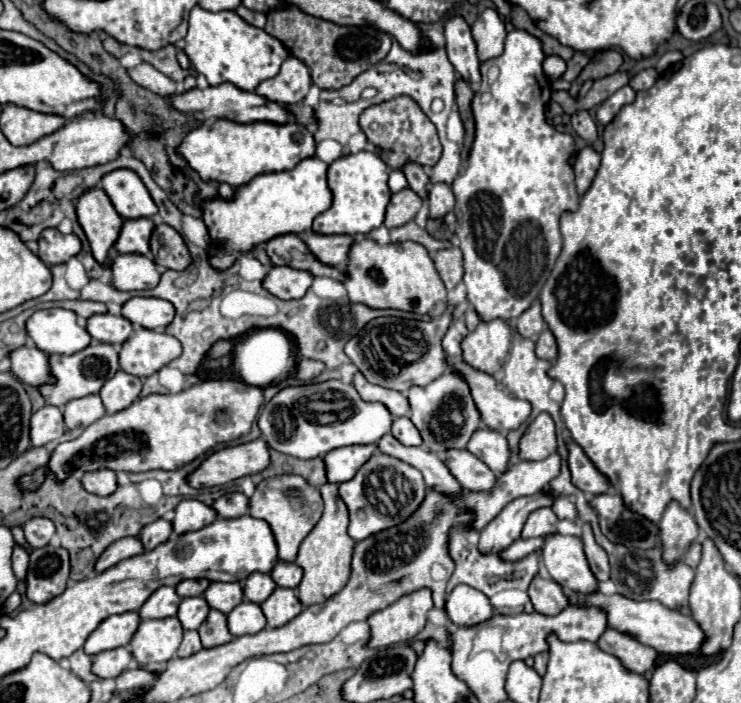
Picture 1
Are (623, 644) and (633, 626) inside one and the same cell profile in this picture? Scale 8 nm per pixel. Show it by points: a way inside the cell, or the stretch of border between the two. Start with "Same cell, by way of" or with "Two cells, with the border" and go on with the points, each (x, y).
Two cells, with the border (609, 627), (614, 628), (618, 632), (628, 634), (632, 638), (636, 638), (642, 644), (655, 648), (657, 653), (659, 653)

